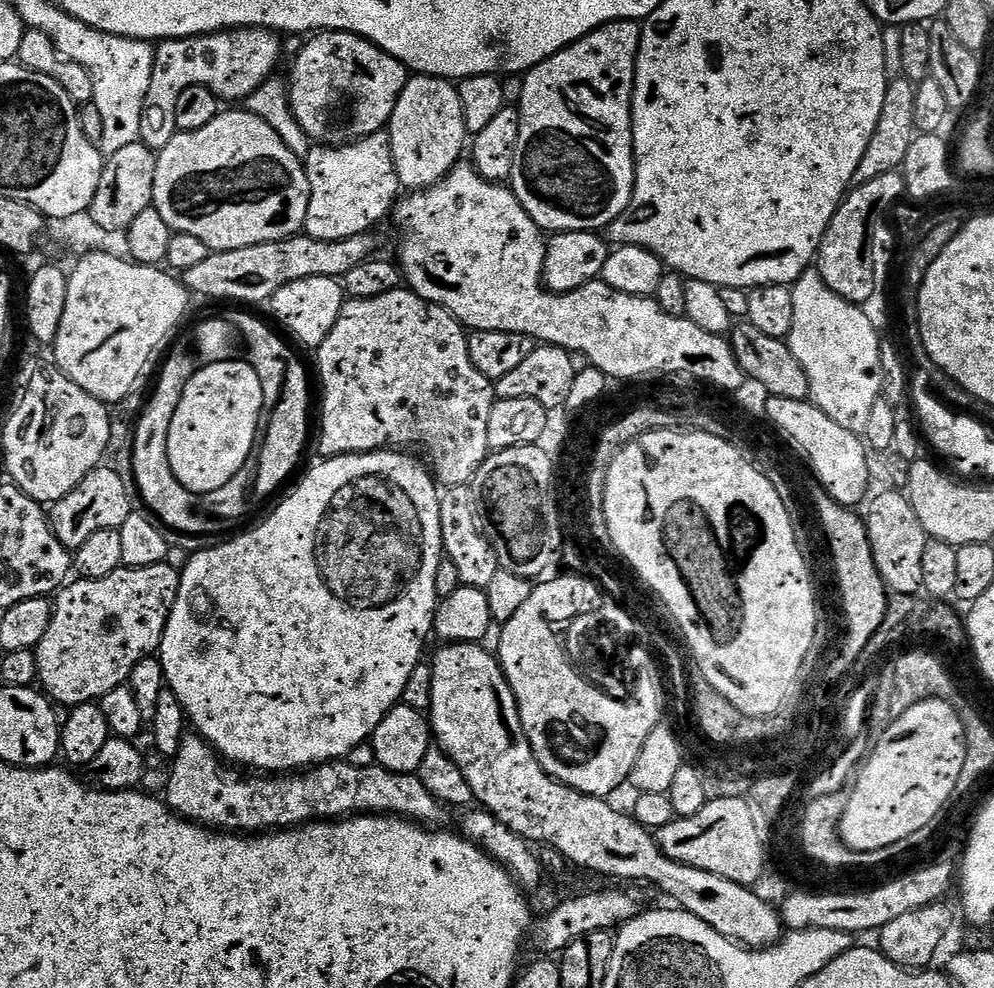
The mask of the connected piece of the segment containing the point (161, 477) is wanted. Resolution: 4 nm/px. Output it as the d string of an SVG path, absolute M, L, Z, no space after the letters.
M174 352L163 364L152 394L143 408L134 430L130 466L143 500L168 527L184 534L204 534L208 530L208 520L194 509L195 493L186 490L173 477L166 450L174 410L181 401L182 390L185 388L186 382L190 380L198 367L197 361L192 360L188 360L182 352Z

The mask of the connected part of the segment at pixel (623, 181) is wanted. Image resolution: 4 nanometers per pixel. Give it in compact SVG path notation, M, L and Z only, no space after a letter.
M615 20L609 24L604 24L600 28L595 28L590 34L586 34L578 42L571 44L569 48L564 48L561 52L556 52L549 58L543 60L538 66L531 68L523 77L524 85L522 86L522 96L518 105L520 113L520 125L518 126L518 142L514 146L514 166L512 167L512 175L510 177L510 187L512 193L518 198L518 202L526 210L526 214L530 214L530 218L545 233L555 234L557 232L600 232L607 229L608 225L614 222L614 218L618 218L618 214L622 214L622 210L626 210L626 206L632 197L634 190L634 178L636 177L636 159L632 153L632 87L634 86L634 78L636 77L636 55L640 49L640 29L641 25L634 20Z

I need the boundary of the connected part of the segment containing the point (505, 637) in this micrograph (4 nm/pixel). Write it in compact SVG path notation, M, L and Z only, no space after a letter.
M548 584L544 592L533 591L532 599L512 618L503 621L498 651L500 668L516 699L522 730L542 770L578 792L605 798L615 787L629 782L634 762L651 733L648 712L644 716L636 708L628 712L620 704L604 700L600 692L584 688L568 672L568 664L560 660L556 640L552 640L552 632L546 627L546 614L558 610L556 604L548 604L548 596L554 595L556 588Z

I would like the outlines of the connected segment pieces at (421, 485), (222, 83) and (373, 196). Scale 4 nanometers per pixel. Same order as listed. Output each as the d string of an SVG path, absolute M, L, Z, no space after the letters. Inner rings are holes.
M381 450L321 459L321 464L314 465L308 473L305 471L299 477L300 485L292 493L289 491L253 532L244 532L217 548L204 548L189 555L188 563L180 572L176 597L168 609L158 659L164 671L167 691L175 694L187 723L196 727L193 728L195 735L216 749L229 765L255 770L260 774L292 774L326 764L329 760L347 757L354 746L365 743L371 737L378 722L386 718L391 708L401 703L407 679L422 662L423 656L420 655L424 652L424 639L432 632L438 603L435 574L442 561L438 484L431 471L412 456L415 455L400 450ZM391 487L408 503L408 508L380 508L380 496L376 491L388 496L392 492ZM380 532L393 532L400 544L421 544L424 552L416 548L408 548L405 552L380 552L384 544Z
M233 28L210 32L206 36L187 36L177 40L162 40L155 45L156 57L150 74L150 90L142 102L139 143L156 150L161 147L160 127L172 124L178 94L186 86L206 86L221 101L244 102L252 91L274 76L280 60L280 40L277 33L266 28Z
M387 131L376 132L356 140L352 144L339 146L312 146L304 160L304 169L308 175L308 209L303 231L310 238L319 240L345 240L363 232L371 233L372 227L393 211L394 205L401 195L402 185L394 170L392 147L388 141Z

